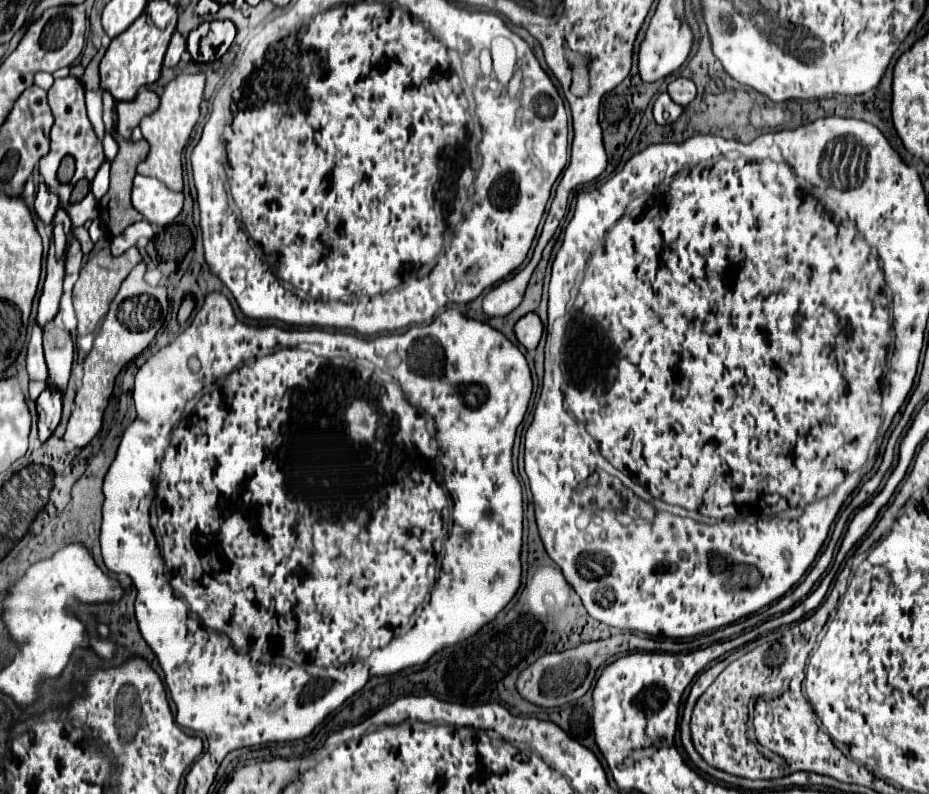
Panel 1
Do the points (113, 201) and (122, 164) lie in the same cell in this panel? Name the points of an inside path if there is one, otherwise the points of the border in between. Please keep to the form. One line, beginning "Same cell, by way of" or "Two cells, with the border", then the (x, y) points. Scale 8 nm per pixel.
Same cell, by way of (121, 183)

